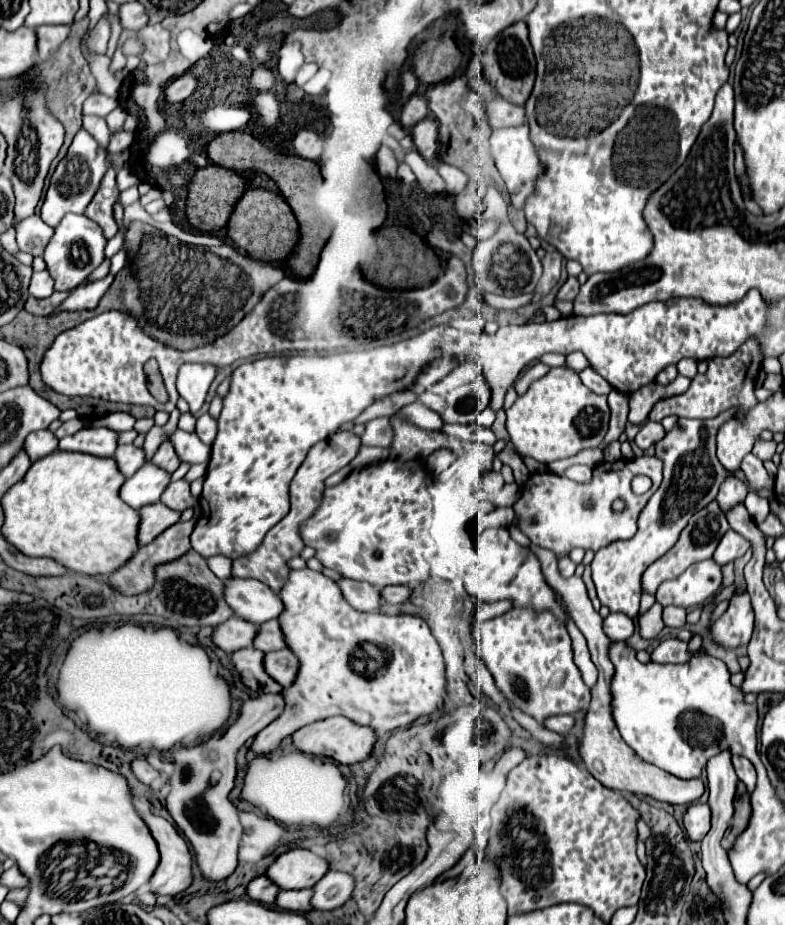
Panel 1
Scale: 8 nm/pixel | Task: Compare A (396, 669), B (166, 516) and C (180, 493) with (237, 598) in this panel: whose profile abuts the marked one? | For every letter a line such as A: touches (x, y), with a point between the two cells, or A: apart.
A: touches (283, 604)
B: apart
C: apart

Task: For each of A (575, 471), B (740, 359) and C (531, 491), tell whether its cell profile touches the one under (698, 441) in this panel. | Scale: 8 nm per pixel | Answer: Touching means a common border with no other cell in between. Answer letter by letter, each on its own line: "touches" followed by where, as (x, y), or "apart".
A: apart
B: touches (711, 417)
C: touches (643, 507)

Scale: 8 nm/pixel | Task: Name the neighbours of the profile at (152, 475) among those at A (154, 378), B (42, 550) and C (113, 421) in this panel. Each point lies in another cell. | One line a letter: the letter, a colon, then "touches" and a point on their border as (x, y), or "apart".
A: apart
B: touches (124, 500)
C: apart

